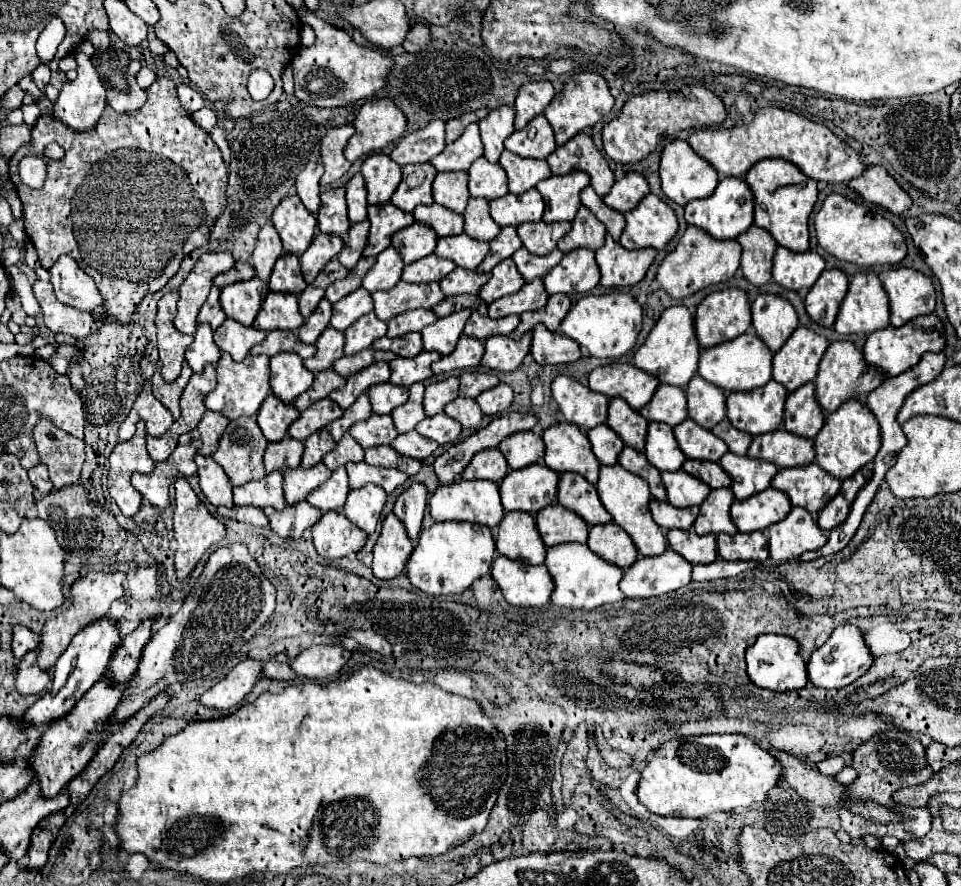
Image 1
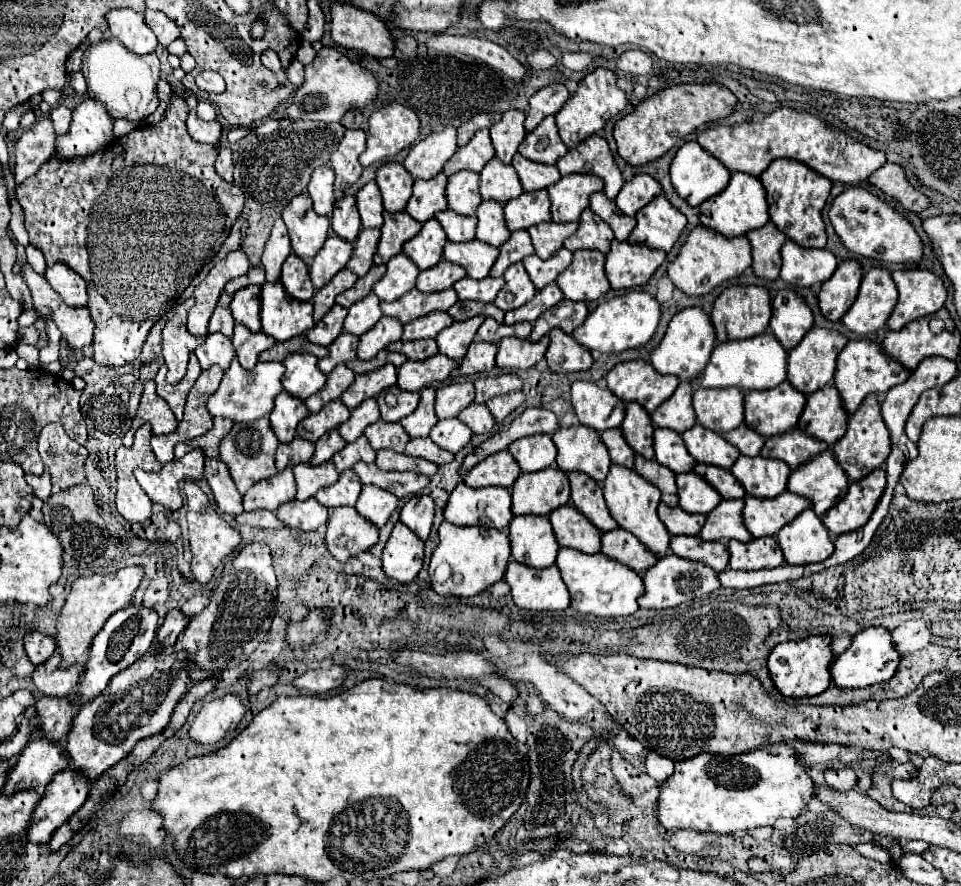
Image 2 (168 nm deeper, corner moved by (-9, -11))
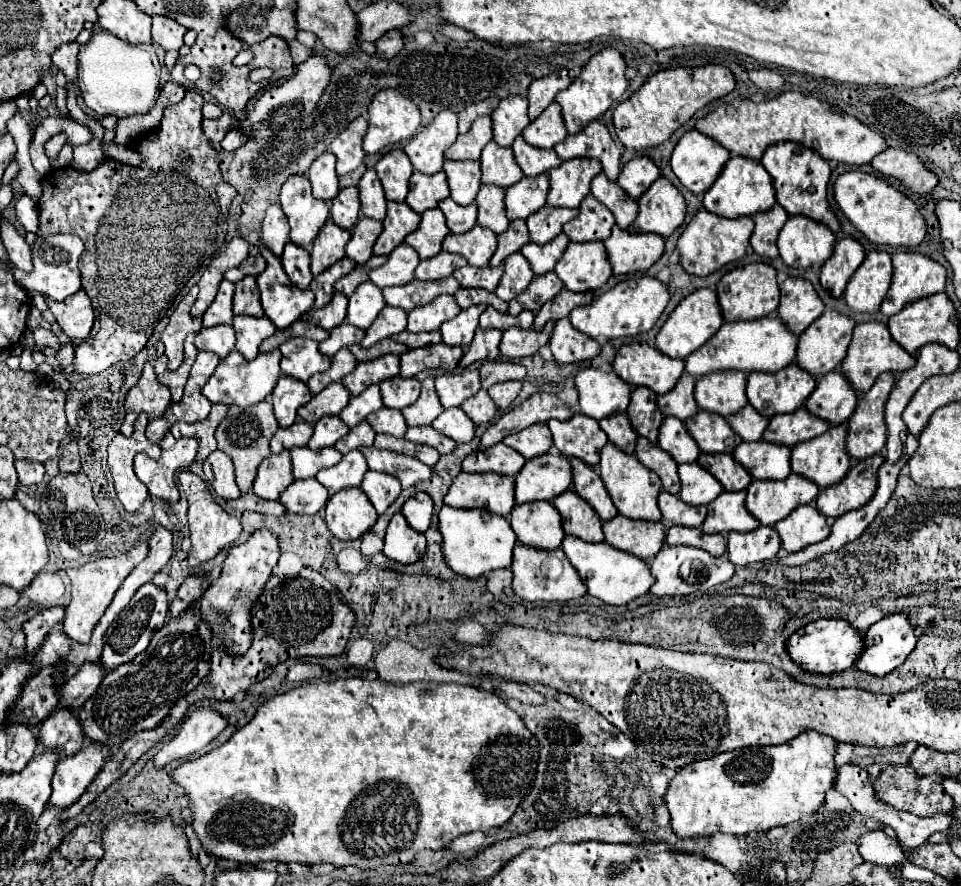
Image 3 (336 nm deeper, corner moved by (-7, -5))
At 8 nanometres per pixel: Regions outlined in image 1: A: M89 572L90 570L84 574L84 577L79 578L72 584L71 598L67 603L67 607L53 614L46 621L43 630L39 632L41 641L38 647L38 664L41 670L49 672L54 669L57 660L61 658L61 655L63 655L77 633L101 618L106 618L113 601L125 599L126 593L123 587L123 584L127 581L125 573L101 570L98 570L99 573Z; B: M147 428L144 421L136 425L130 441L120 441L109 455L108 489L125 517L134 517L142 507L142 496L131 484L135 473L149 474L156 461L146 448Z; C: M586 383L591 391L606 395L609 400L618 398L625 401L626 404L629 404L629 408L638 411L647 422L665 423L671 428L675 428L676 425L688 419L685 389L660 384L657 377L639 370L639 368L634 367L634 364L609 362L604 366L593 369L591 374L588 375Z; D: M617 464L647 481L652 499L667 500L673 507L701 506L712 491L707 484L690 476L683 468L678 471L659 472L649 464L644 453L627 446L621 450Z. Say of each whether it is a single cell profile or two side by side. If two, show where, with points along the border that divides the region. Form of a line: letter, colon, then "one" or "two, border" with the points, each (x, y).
A: one
B: one
C: two, border (659, 383), (652, 397), (638, 411)
D: two, border (662, 472), (661, 483), (667, 499)

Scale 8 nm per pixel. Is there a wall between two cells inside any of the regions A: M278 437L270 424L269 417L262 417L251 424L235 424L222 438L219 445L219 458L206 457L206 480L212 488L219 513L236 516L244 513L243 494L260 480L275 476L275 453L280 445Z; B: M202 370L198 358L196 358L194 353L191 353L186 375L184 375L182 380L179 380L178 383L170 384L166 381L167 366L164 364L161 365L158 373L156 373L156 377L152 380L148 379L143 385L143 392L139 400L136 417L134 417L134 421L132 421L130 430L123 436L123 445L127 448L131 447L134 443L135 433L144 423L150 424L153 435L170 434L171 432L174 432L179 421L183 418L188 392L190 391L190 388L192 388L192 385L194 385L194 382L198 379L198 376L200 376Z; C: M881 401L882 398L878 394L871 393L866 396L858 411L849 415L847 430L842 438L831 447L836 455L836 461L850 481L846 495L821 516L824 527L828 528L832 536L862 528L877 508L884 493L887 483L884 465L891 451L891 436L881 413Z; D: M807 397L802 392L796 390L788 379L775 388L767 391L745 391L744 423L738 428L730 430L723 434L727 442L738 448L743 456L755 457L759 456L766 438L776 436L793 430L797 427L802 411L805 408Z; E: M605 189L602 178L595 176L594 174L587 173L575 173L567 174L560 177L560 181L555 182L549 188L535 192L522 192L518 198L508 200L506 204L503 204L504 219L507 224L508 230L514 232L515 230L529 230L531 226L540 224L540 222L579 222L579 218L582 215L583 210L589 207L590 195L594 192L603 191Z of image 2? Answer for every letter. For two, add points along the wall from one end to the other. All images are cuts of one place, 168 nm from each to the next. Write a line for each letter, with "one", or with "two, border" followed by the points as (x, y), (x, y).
A: two, border (218, 459), (227, 466), (235, 488), (242, 495)
B: two, border (153, 378), (156, 384), (156, 392), (167, 403), (170, 411), (178, 421)
C: two, border (883, 467), (877, 467), (857, 480), (850, 482)
D: two, border (744, 423), (755, 430), (765, 438)
E: two, border (547, 189), (550, 205), (552, 220)

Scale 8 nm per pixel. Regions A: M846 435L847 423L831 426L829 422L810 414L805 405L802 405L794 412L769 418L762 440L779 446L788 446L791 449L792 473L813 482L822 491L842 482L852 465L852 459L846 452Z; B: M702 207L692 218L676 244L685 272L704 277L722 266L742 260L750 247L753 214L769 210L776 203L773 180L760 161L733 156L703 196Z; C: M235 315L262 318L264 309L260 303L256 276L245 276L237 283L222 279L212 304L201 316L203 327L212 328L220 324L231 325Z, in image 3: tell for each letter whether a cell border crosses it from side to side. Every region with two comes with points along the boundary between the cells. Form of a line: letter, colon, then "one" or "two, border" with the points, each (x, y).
A: two, border (831, 427), (816, 437), (800, 441), (791, 449)
B: two, border (702, 207), (724, 217), (750, 217)
C: two, border (235, 283), (231, 302), (234, 315)

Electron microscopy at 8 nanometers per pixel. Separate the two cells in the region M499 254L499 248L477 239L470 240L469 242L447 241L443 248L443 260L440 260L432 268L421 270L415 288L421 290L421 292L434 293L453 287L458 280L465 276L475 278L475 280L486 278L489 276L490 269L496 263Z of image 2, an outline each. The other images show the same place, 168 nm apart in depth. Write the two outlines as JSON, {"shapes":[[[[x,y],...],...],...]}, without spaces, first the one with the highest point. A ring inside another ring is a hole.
{"shapes":[[[[473,239],[469,242],[447,241],[443,248],[443,259],[466,269],[467,276],[481,280],[489,276],[500,249]]],[[[443,259],[436,266],[420,271],[415,288],[425,293],[447,290],[465,276],[467,276],[466,269]]]]}

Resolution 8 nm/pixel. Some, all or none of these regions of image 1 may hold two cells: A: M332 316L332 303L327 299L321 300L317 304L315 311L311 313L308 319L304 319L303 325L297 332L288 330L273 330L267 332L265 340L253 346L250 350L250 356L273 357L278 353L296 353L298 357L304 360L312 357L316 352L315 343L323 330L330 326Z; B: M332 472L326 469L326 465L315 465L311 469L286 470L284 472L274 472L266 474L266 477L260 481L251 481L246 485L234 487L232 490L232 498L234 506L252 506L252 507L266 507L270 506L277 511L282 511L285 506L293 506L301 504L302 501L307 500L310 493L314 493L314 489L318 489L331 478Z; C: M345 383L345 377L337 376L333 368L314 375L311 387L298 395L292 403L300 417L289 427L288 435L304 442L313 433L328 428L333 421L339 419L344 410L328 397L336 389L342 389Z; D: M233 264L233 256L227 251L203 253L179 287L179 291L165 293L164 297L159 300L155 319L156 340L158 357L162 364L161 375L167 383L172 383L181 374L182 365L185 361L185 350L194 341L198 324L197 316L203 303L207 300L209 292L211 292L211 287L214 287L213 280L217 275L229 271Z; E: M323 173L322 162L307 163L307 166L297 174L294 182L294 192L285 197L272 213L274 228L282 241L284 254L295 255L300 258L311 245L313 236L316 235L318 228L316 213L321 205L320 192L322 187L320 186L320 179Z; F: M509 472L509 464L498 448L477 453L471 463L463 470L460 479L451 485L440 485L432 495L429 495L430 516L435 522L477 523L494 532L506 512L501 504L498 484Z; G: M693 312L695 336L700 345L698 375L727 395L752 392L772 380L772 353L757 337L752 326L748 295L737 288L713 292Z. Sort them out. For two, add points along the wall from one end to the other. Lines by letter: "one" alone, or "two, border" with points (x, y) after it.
A: two, border (297, 332), (297, 336), (303, 342), (314, 344)
B: two, border (282, 472), (282, 490), (286, 505)
C: two, border (327, 398), (316, 400), (300, 414)
D: two, border (178, 291), (177, 311), (173, 320), (174, 326), (184, 334), (193, 335)
E: two, border (293, 192), (301, 203), (315, 216)
F: two, border (460, 478), (487, 479), (498, 483)
G: two, border (750, 329), (733, 338), (700, 350)

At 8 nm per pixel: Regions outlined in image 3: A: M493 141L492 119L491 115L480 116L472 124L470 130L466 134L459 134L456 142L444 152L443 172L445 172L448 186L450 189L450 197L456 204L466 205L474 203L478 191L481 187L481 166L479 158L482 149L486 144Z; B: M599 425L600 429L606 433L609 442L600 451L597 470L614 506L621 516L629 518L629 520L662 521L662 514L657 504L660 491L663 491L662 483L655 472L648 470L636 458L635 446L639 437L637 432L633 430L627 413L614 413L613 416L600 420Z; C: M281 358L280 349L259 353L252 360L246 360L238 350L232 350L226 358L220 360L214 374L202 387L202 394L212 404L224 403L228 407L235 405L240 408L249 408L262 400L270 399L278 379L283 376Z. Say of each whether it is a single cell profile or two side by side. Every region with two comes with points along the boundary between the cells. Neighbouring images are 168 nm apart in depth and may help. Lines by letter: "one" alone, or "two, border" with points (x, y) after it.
A: two, border (445, 160), (471, 159), (478, 161)
B: two, border (609, 442), (624, 452), (634, 455)
C: one

